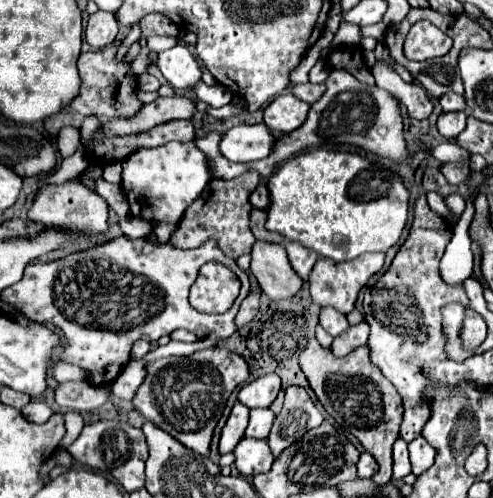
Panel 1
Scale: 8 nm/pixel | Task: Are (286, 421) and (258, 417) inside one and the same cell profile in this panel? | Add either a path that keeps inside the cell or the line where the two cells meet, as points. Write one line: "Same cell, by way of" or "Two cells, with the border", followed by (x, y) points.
Two cells, with the border (267, 440), (267, 436), (269, 436), (270, 434), (275, 416)

